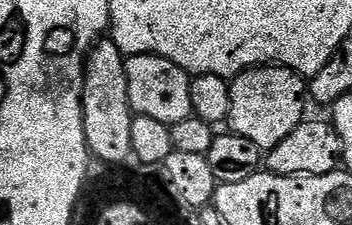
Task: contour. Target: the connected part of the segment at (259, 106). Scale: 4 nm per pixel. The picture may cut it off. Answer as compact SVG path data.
M278 66L248 68L240 76L234 77L230 85L231 101L226 123L230 131L236 132L241 138L249 138L249 142L253 142L261 150L270 150L273 146L277 146L277 142L289 138L289 134L293 134L293 130L305 118L306 112L303 111L306 110L307 104L309 105L309 84L293 70Z

